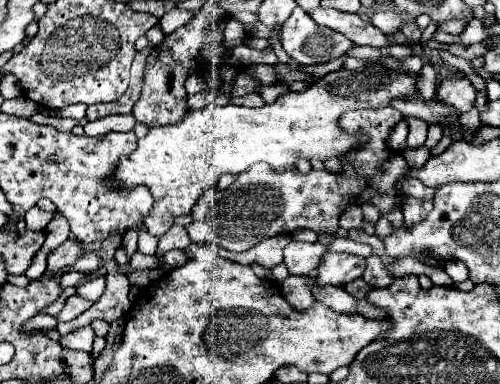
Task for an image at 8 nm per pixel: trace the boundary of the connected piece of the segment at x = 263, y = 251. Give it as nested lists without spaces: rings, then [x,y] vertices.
[[[275,236],[271,240],[265,240],[261,244],[257,244],[255,248],[243,252],[243,254],[233,254],[233,252],[227,252],[227,250],[221,250],[217,248],[217,254],[221,258],[227,258],[227,260],[233,260],[237,264],[243,264],[243,266],[251,266],[251,264],[261,264],[265,268],[273,268],[275,262],[281,262],[283,260],[283,248],[291,242],[291,236]]]

